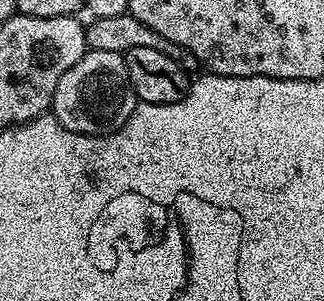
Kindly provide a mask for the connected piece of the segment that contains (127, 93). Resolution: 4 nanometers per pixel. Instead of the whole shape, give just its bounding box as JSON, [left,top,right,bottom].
[50,49,137,135]

